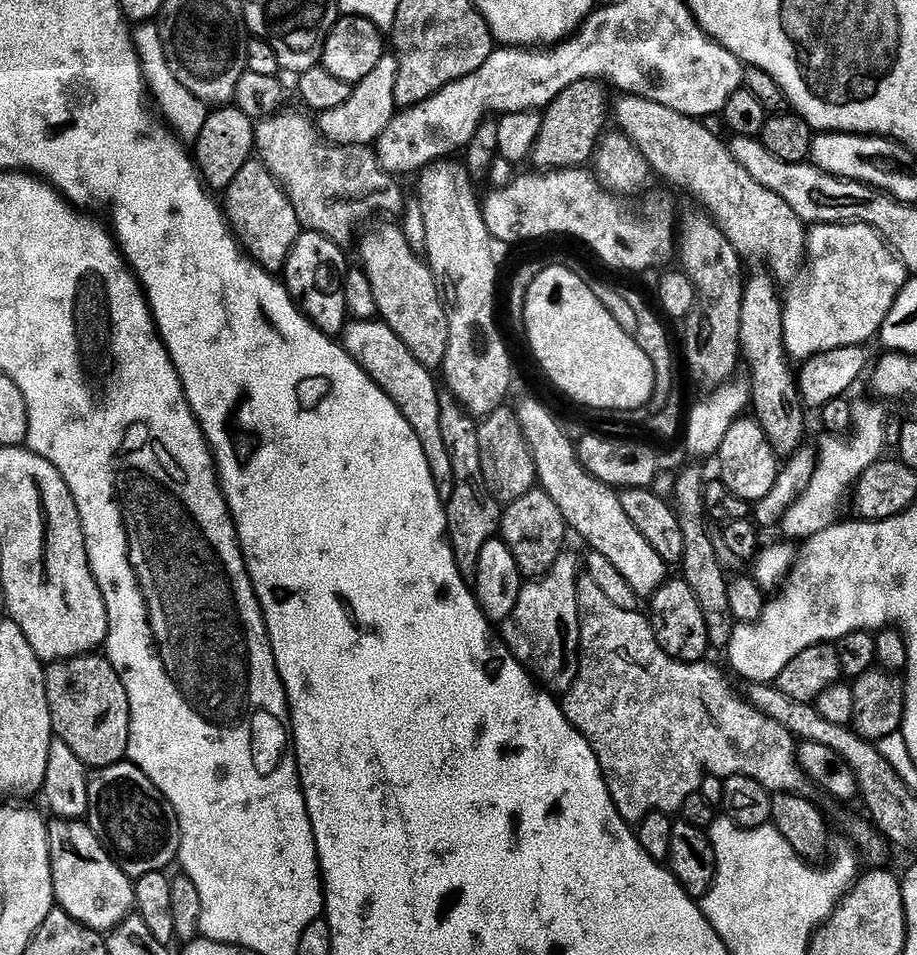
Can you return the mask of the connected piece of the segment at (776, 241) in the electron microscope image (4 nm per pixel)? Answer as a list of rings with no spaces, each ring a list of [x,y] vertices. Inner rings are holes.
[[[627,94],[619,97],[621,100],[614,104],[614,120],[620,123],[619,131],[627,136],[636,149],[644,155],[648,167],[653,173],[657,172],[664,180],[669,180],[676,188],[685,188],[696,200],[705,204],[707,215],[715,220],[716,225],[726,234],[726,238],[739,252],[741,257],[764,256],[764,260],[776,272],[796,272],[806,260],[806,249],[808,247],[808,232],[803,220],[786,206],[778,194],[766,190],[754,178],[746,172],[734,158],[731,147],[723,144],[710,129],[707,123],[699,119],[678,114],[678,110],[670,110],[658,102],[650,102],[641,96],[629,96]]]

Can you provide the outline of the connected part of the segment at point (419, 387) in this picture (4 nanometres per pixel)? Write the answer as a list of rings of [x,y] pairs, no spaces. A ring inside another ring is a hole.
[[[352,320],[342,333],[342,346],[358,362],[358,366],[376,383],[386,395],[398,406],[398,410],[410,422],[414,434],[418,434],[418,442],[422,442],[422,450],[426,454],[426,462],[430,462],[430,474],[436,483],[440,499],[447,502],[456,485],[454,466],[450,462],[450,450],[446,450],[446,442],[442,438],[442,429],[438,427],[440,413],[441,389],[436,388],[433,373],[410,350],[406,350],[406,342],[390,330],[383,320]]]

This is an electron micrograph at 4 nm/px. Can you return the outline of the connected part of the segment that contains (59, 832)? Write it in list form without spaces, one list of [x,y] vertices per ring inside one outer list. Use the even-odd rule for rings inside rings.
[[[53,819],[48,827],[56,904],[91,929],[104,934],[117,927],[135,907],[135,885],[104,848],[85,821]]]

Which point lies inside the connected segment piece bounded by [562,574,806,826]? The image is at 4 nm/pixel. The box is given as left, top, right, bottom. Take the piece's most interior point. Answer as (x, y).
(658, 726)

